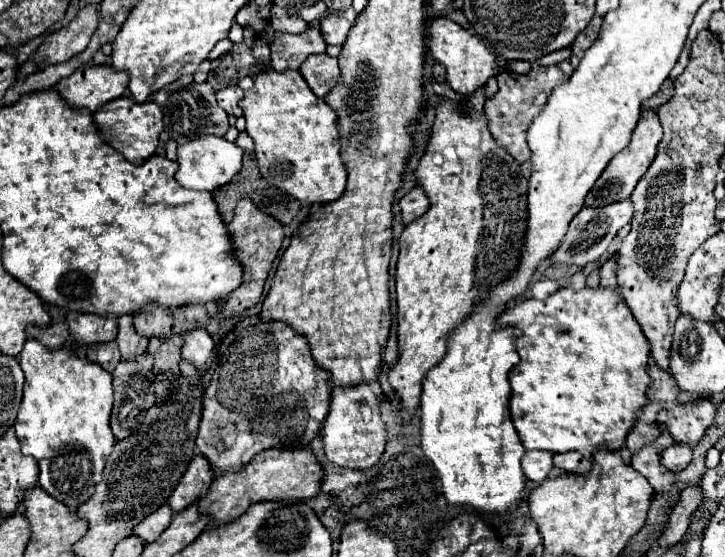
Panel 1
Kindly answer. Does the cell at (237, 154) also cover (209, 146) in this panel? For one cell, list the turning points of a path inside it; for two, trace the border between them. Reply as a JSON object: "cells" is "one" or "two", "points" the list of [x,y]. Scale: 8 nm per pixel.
{"cells":"one","points":[[223,152]]}

